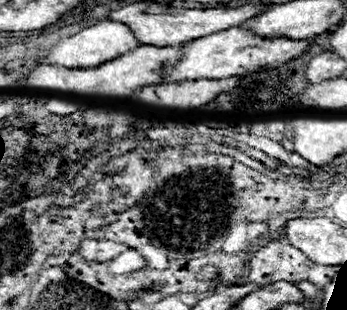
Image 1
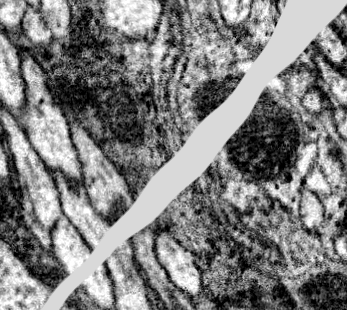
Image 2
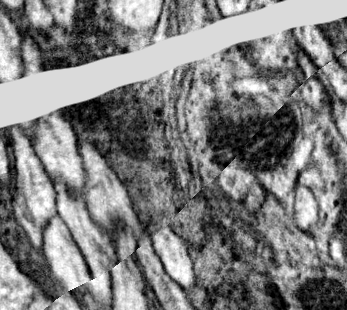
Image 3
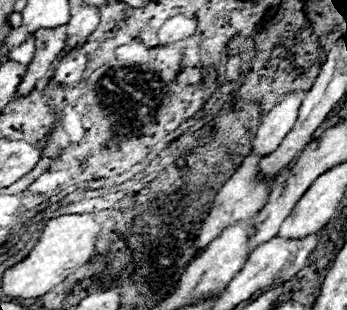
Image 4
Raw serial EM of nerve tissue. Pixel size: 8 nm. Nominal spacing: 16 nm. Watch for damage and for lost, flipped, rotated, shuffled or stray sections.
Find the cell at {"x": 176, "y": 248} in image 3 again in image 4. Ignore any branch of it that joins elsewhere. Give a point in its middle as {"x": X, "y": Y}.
{"x": 280, "y": 119}

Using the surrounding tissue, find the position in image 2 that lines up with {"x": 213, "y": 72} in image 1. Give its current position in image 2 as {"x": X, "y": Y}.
{"x": 64, "y": 132}

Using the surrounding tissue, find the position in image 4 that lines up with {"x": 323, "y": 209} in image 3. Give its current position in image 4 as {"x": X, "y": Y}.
{"x": 168, "y": 11}

